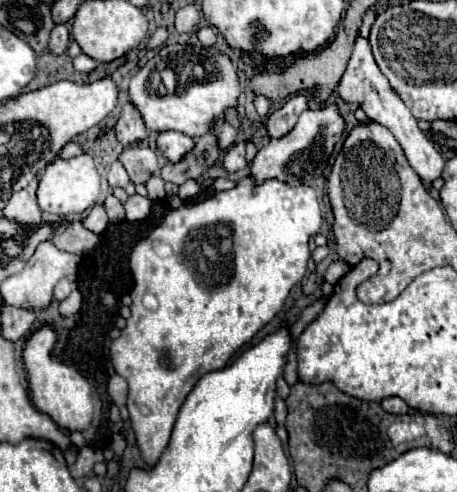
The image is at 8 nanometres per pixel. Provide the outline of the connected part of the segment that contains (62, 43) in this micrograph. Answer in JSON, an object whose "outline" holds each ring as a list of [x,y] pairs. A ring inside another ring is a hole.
{"outline":[[[58,23],[54,25],[52,33],[50,33],[50,51],[52,53],[62,53],[68,49],[68,41],[70,41],[70,35],[68,35],[68,29],[64,23]]]}

